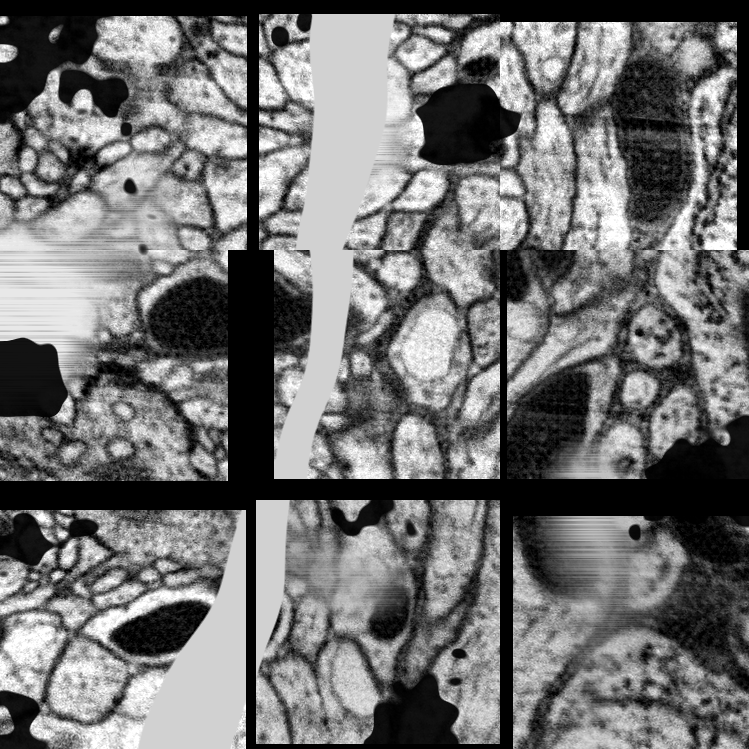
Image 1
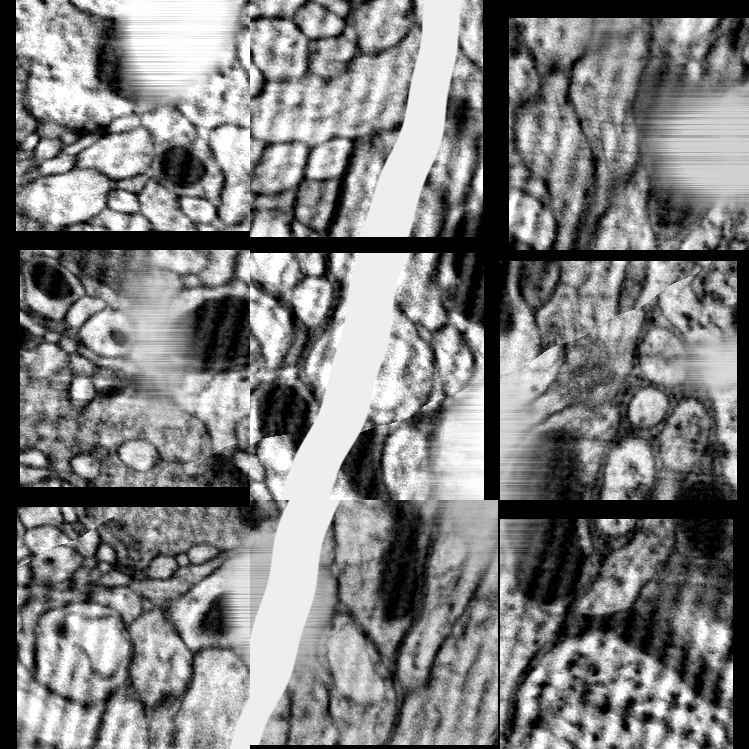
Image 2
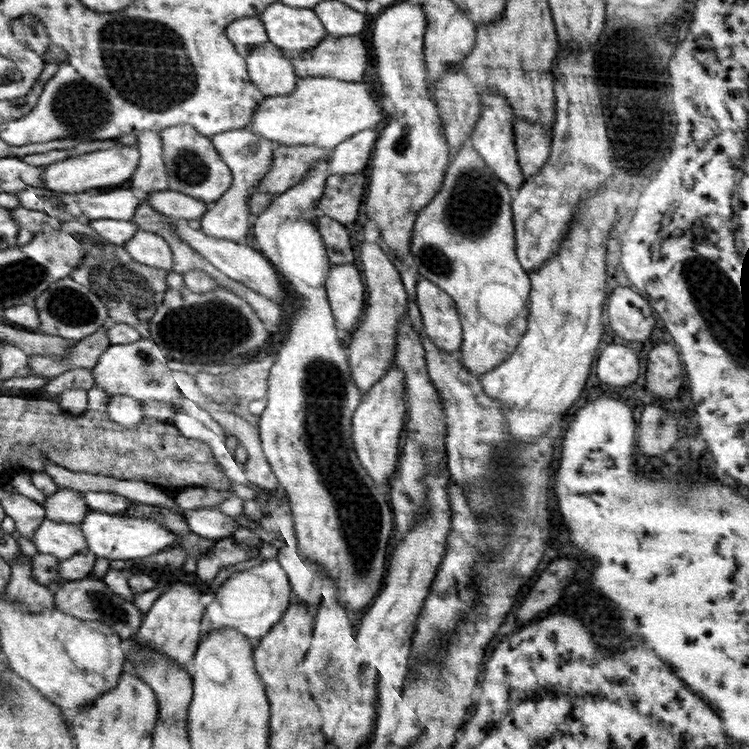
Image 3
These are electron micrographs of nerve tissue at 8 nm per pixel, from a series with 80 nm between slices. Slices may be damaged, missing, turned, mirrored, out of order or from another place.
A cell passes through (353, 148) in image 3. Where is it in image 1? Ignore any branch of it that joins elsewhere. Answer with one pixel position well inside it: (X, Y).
(428, 189)

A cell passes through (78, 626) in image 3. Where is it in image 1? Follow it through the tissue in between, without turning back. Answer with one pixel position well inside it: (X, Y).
(12, 657)

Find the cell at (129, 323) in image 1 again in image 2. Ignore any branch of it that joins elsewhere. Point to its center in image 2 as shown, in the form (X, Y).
(111, 271)

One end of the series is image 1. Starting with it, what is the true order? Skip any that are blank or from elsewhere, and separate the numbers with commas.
1, 2, 3

